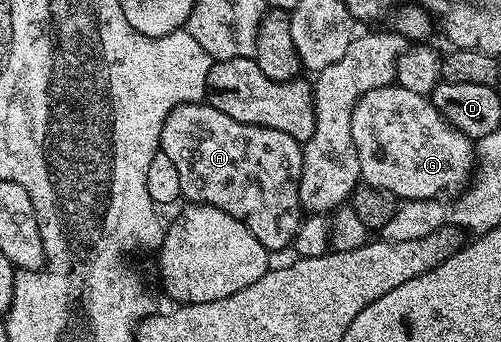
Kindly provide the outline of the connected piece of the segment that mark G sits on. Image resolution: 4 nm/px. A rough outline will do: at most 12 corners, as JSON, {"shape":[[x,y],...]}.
{"shape":[[395,84],[358,100],[363,185],[398,200],[463,191],[473,139]]}

